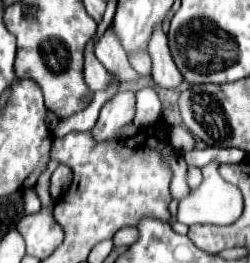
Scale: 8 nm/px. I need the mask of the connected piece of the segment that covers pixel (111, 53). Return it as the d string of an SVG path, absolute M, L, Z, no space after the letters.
M111 26L105 30L105 34L101 38L95 40L93 52L97 56L97 60L109 70L119 74L123 80L135 80L137 72L129 66L127 62L127 54L121 46L121 40L117 38L117 34L111 30Z

